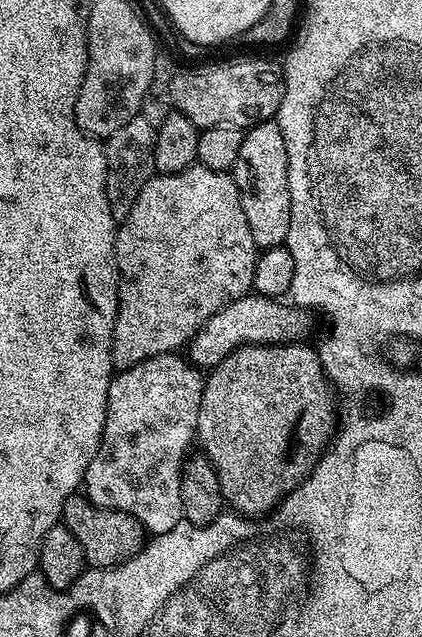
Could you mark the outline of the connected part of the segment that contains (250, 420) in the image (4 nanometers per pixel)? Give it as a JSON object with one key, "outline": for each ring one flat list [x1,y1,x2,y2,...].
{"outline":[[297,341,278,342,275,346,240,346,239,349,232,352,229,356,225,356,225,360,221,360,221,364,213,367,210,373,206,375,203,383,201,408,199,409,197,428,195,429,197,442,198,445,203,445,201,447,202,453,213,464,213,468,221,480,221,492,223,493,226,505,240,515,252,516,251,514,260,514,259,516,263,516,268,512,274,511,275,507,292,490,296,490,311,475,311,471,314,470,320,458,323,457,327,447,331,445,337,433,337,418,335,422,336,395,333,393,333,387,328,381,326,374,323,373,323,365,319,359,318,349,314,345,303,345,302,341]]}

